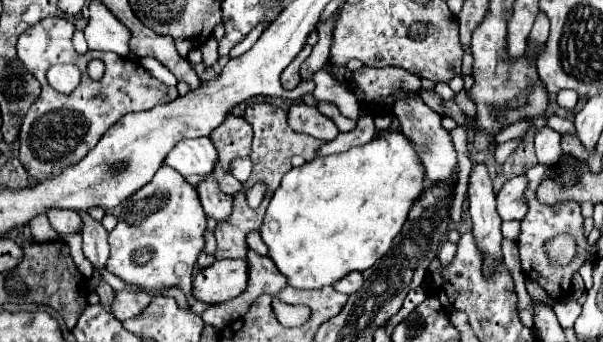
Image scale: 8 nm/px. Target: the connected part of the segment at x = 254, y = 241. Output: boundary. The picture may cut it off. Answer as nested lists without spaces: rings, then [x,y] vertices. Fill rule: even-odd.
[[[250,233],[250,235],[248,235],[248,247],[250,247],[252,251],[256,251],[258,255],[268,255],[268,247],[266,247],[266,243],[262,241],[260,233]]]

